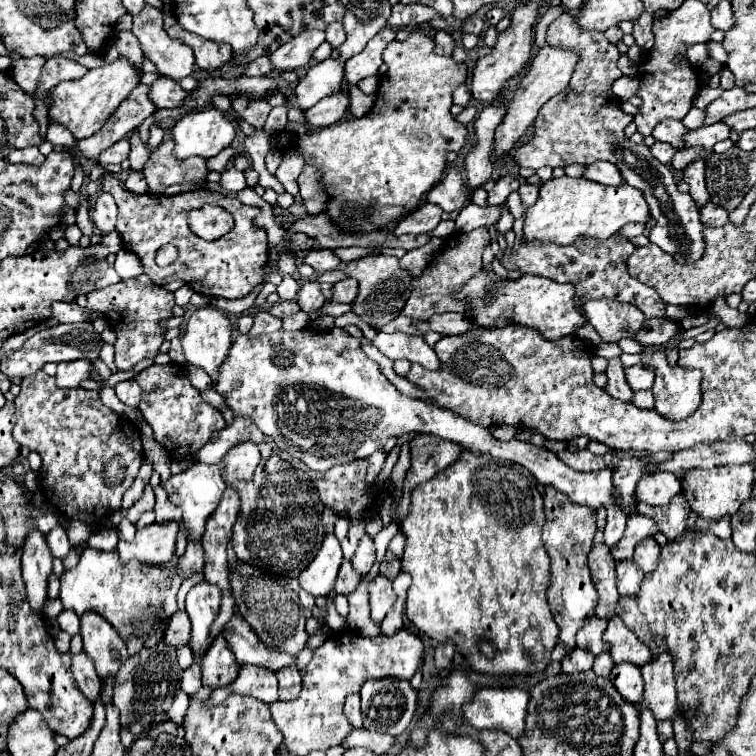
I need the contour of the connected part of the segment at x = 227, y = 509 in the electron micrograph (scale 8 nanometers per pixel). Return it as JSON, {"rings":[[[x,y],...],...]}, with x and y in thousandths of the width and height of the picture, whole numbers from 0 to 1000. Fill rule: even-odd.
{"rings":[[[299,644],[294,660],[291,660],[291,668],[286,673],[286,679],[275,687],[275,694],[272,694],[272,705],[270,705],[270,716],[267,716],[267,724],[270,724],[270,739],[272,739],[272,750],[270,750],[270,766],[280,774],[286,774],[291,782],[294,782],[294,806],[291,806],[291,813],[286,816],[283,824],[280,824],[278,840],[275,844],[275,856],[279,854],[282,847],[299,827],[299,821],[310,813],[310,792],[307,792],[307,784],[304,784],[304,774],[302,774],[302,742],[299,742],[299,721],[302,721],[302,713],[307,708],[307,697],[312,692],[317,681],[317,655],[310,644]]]}

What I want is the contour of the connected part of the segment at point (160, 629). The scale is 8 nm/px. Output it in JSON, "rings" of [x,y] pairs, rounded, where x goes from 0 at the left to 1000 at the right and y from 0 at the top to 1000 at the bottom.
{"rings":[[[116,724],[103,747],[82,761],[79,795],[85,806],[95,806],[101,813],[108,813],[111,808],[132,811],[151,827],[164,851],[169,851],[175,840],[185,840],[185,853],[167,853],[169,866],[175,869],[190,856],[206,856],[217,843],[225,816],[235,808],[233,784],[241,763],[235,761],[233,747],[233,737],[217,747],[196,747],[185,742],[161,745],[156,729],[138,731]]]}

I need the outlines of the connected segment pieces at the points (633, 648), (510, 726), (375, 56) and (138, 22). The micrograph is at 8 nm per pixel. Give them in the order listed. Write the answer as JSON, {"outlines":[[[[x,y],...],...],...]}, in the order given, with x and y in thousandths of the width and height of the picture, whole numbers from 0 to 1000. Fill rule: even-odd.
{"outlines":[[[[810,816],[804,821],[799,848],[807,853],[807,866],[812,877],[836,877],[849,882],[862,872],[857,856],[847,853],[844,843],[836,835],[831,835],[831,829],[820,821],[820,816]]],[[[632,911],[627,925],[614,930],[611,948],[627,964],[659,964],[680,978],[693,970],[698,917],[690,911]]],[[[516,36],[505,38],[497,49],[492,49],[492,54],[487,54],[487,60],[481,62],[479,70],[474,70],[471,75],[463,75],[458,81],[455,107],[460,112],[471,112],[476,104],[497,99],[505,86],[505,70],[508,70],[511,60],[516,54],[521,54],[521,49],[524,49],[524,41]]],[[[193,4],[190,12],[177,20],[175,44],[183,49],[190,75],[206,83],[217,102],[235,107],[254,97],[257,70],[241,54],[222,49],[217,41],[217,17],[212,12]]]]}

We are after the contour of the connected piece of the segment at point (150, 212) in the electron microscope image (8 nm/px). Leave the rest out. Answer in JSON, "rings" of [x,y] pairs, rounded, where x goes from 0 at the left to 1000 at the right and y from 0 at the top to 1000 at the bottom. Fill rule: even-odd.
{"rings":[[[140,229],[135,237],[135,253],[146,255],[156,271],[156,295],[153,306],[161,313],[164,329],[175,332],[185,340],[190,351],[190,361],[209,377],[228,374],[233,369],[251,377],[259,388],[275,390],[275,393],[296,393],[296,396],[317,396],[325,393],[339,377],[349,374],[349,353],[354,351],[354,327],[352,327],[352,306],[339,303],[333,298],[333,290],[344,282],[341,274],[331,274],[317,269],[315,263],[304,263],[294,255],[265,250],[254,255],[238,255],[230,261],[220,258],[177,258],[156,245],[156,234],[148,229]],[[265,269],[288,269],[302,282],[310,284],[310,303],[302,308],[302,313],[294,313],[291,319],[265,319],[251,303],[246,284],[251,276],[265,274]],[[228,321],[235,327],[235,343],[225,353],[209,353],[204,348],[206,332],[217,324]]]}

